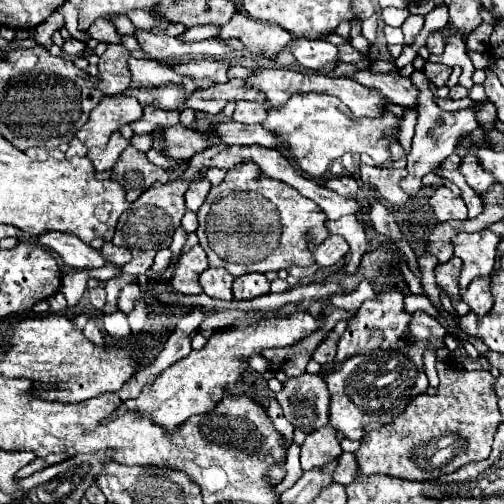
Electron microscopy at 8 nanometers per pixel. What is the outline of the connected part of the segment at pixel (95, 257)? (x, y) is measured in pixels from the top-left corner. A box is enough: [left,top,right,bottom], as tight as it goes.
[38,233,108,269]

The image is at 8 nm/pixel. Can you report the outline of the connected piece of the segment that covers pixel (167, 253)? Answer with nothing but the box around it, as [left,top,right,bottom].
[152,249,172,273]

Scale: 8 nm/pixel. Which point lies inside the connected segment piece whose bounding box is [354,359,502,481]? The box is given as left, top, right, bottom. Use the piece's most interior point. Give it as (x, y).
(439, 433)

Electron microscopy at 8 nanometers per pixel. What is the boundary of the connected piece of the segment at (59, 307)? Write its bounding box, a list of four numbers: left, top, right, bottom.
[48,291,66,313]

